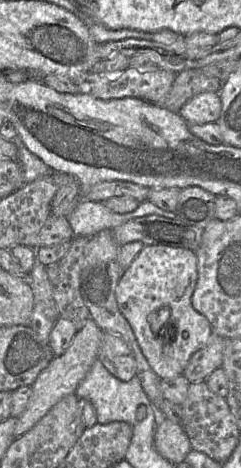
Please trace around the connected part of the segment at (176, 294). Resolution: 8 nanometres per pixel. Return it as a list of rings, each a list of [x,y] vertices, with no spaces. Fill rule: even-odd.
[[[146,245],[129,267],[123,270],[116,287],[115,297],[118,309],[129,323],[148,364],[161,379],[172,379],[182,375],[193,353],[205,346],[212,334],[212,328],[207,318],[197,312],[191,305],[197,277],[197,257],[195,252],[165,245]],[[153,309],[163,309],[163,311],[168,310],[170,312],[168,317],[172,329],[171,335],[166,342],[161,342],[151,330],[149,317],[159,311]]]

